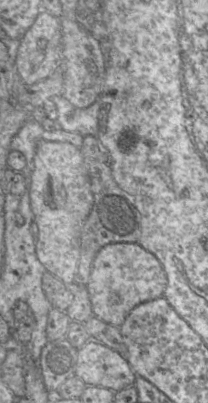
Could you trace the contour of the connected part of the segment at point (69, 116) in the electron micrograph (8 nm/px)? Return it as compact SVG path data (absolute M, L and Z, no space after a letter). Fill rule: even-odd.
M63 94L51 97L58 108L58 122L61 129L87 135L99 132L99 115L101 110L100 97L86 108L74 106Z

